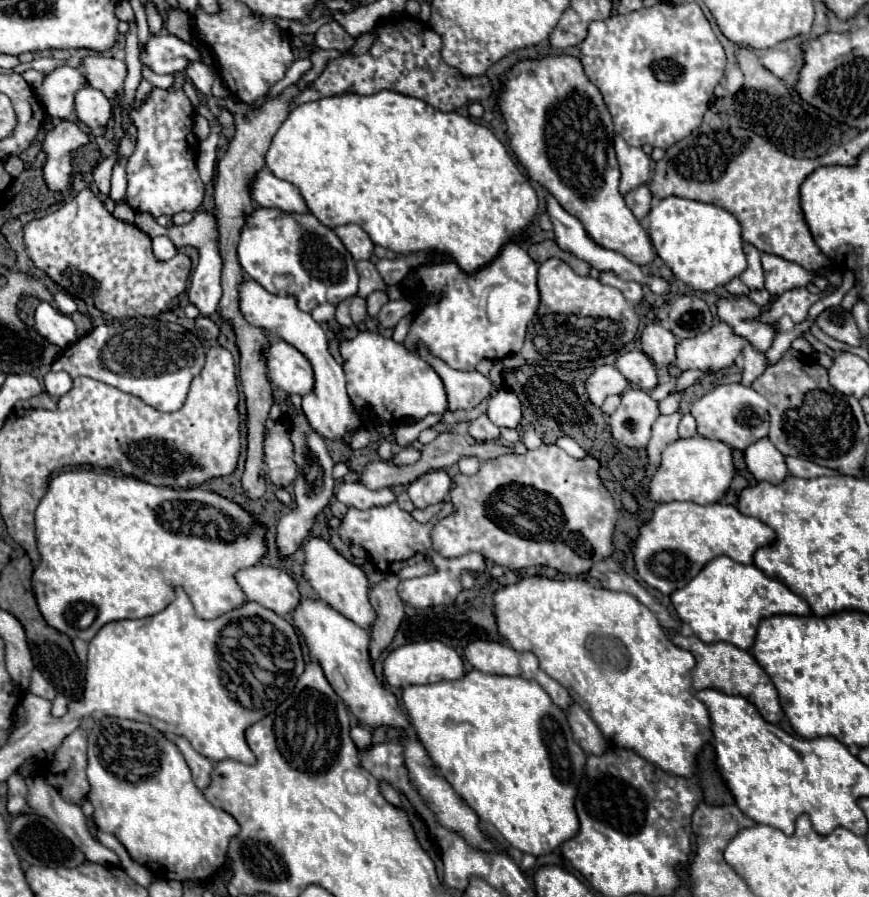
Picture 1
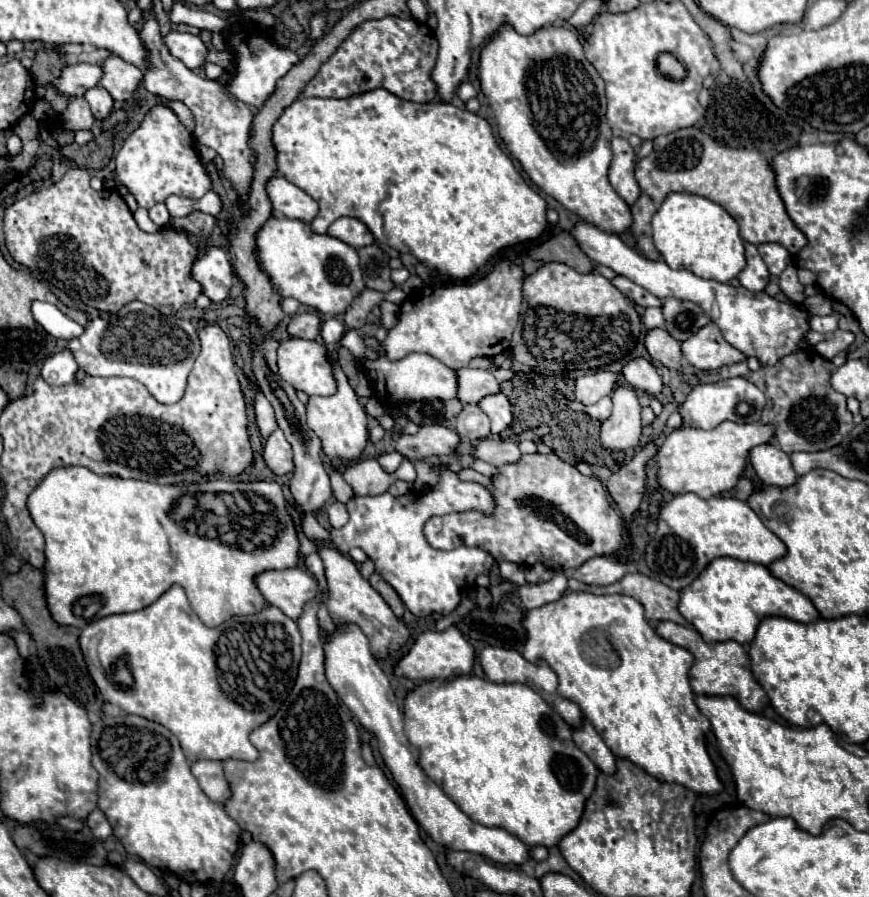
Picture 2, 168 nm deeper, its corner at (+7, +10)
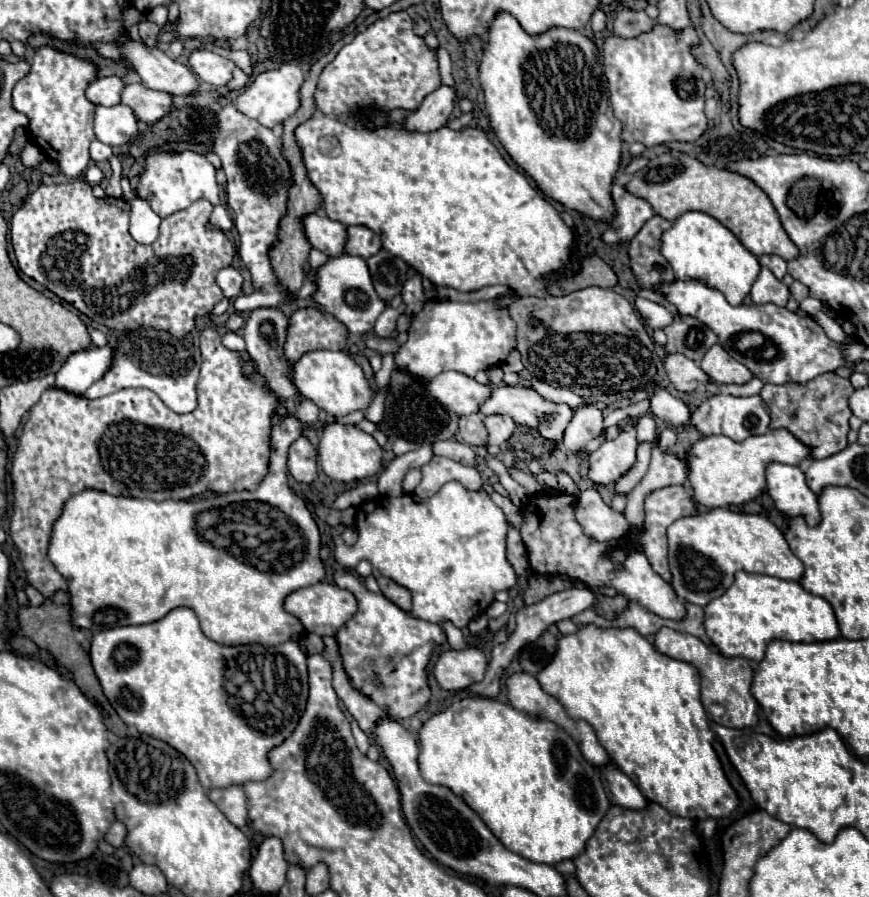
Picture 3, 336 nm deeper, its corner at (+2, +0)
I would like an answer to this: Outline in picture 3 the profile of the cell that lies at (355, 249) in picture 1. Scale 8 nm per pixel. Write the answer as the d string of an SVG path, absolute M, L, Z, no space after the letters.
M349 226L345 252L361 258L369 258L381 250L381 238L365 226Z

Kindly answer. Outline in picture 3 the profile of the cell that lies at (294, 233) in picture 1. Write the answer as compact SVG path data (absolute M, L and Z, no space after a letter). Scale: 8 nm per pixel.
M351 254L331 256L325 264L321 264L315 270L315 286L317 286L317 290L311 296L315 300L315 304L323 312L335 316L341 324L345 324L351 334L371 332L375 320L379 318L379 314L387 306L377 296L373 282L371 282L371 276L369 276L369 270L367 270L367 264L359 256L351 256Z

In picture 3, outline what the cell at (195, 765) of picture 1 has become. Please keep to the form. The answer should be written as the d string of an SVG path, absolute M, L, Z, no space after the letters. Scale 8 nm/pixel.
M227 786L227 788L213 788L207 792L209 800L239 828L247 824L247 804L245 792L241 786Z

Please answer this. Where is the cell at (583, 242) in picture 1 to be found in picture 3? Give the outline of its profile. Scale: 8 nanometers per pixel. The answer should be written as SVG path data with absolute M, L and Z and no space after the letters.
M673 280L669 284L659 282L653 288L669 304L673 304L679 314L693 316L707 324L719 336L719 344L725 348L725 352L747 366L753 376L763 382L803 384L805 380L813 380L813 376L819 376L821 372L833 372L845 364L839 352L839 344L829 340L823 328L803 312L791 312L775 304L731 306L719 290L709 288L707 284L701 284L697 280Z

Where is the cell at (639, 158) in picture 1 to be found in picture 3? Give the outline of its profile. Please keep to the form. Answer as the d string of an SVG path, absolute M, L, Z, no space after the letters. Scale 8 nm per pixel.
M613 184L613 200L617 216L609 224L609 230L603 234L603 240L607 244L631 240L641 230L645 220L649 220L649 216L655 214L647 200L633 196L623 184Z

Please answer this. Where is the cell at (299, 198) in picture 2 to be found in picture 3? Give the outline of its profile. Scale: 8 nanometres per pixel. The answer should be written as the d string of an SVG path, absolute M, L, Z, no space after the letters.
M311 212L301 218L301 224L303 224L305 238L315 248L325 252L327 256L337 256L343 252L347 232L341 222L329 220L327 216L321 216L321 212Z

